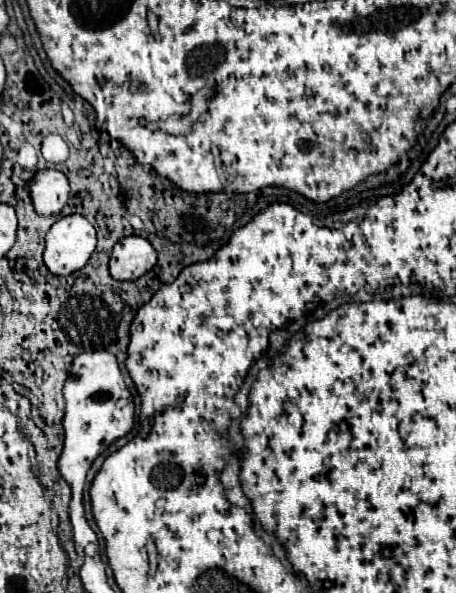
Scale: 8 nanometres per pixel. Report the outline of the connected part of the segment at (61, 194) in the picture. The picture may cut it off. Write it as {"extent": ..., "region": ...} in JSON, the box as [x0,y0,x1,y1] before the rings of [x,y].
{"extent":[30,171,70,217],"region":[[[38,171],[30,183],[30,195],[36,213],[50,217],[58,215],[68,201],[70,185],[60,171]]]}

